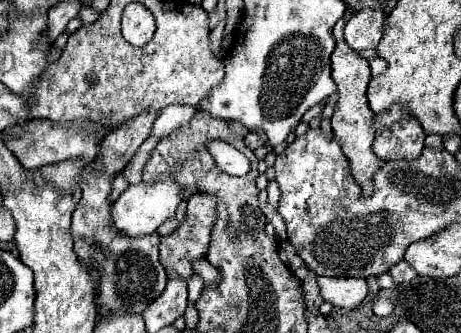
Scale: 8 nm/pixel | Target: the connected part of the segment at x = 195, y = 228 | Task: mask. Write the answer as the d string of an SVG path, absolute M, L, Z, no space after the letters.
M191 194L187 198L187 212L181 220L181 226L173 230L173 234L161 236L159 242L159 260L169 276L181 276L185 282L195 274L193 260L201 260L207 256L211 230L215 224L215 198L211 194Z

